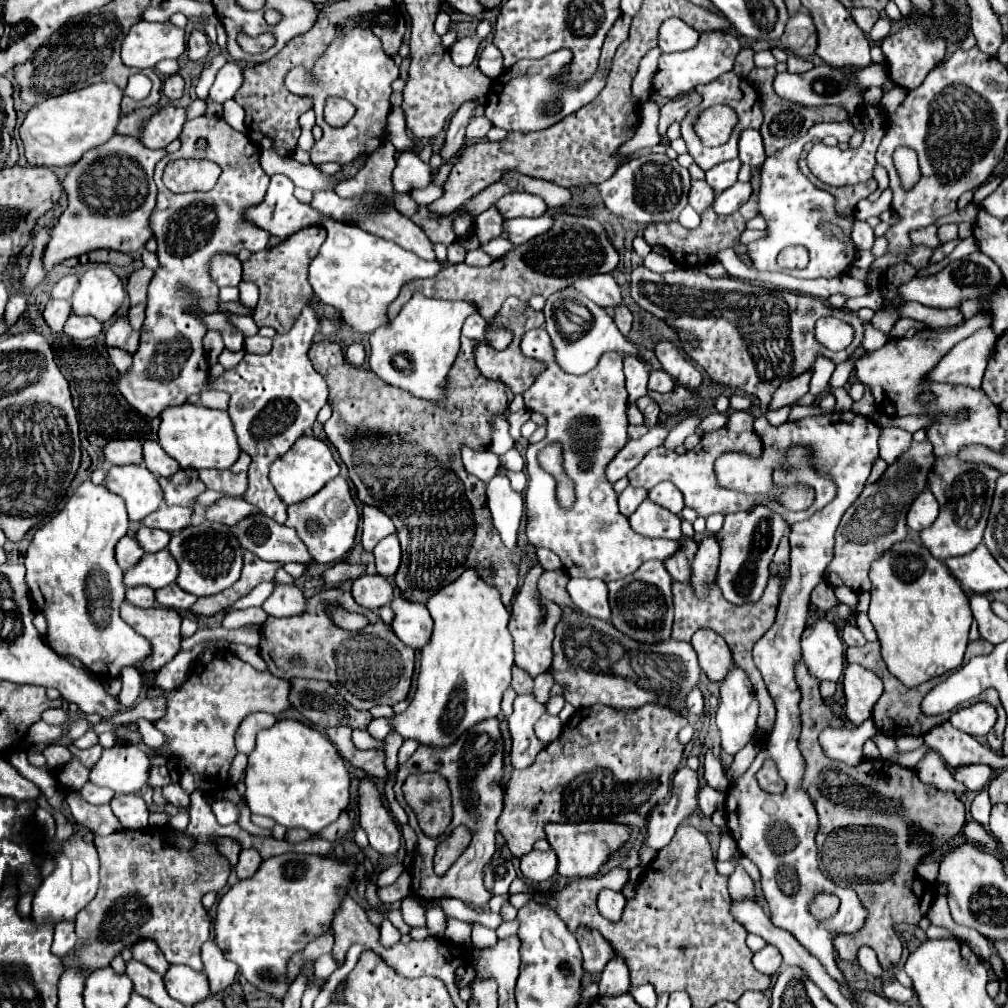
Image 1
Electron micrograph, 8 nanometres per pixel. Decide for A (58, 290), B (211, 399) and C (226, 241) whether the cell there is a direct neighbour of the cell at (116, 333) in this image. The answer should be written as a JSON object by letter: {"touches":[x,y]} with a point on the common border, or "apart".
{"A":"apart","B":"apart","C":{"touches":[138,344]}}

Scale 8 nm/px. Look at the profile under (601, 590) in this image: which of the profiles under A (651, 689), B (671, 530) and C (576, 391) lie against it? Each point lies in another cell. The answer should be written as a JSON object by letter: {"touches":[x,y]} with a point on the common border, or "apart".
{"A":{"touches":[592,616]},"B":"apart","C":{"touches":[590,577]}}

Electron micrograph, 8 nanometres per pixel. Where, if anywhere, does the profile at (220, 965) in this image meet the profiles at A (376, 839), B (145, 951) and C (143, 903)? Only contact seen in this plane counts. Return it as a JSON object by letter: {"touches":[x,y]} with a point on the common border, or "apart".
{"A":"apart","B":"apart","C":{"touches":[200,952]}}

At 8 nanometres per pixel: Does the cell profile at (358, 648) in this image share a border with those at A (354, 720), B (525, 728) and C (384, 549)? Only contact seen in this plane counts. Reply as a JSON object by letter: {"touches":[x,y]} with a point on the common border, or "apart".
{"A":{"touches":[334,689]},"B":"apart","C":"apart"}

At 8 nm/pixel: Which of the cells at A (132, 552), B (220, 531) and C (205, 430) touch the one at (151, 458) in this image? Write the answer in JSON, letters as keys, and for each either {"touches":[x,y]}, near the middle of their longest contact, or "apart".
{"A":"apart","B":"apart","C":{"touches":[168,454]}}

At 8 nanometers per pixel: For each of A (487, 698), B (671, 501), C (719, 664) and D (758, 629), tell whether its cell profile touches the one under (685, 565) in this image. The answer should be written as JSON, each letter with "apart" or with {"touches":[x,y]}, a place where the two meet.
{"A":"apart","B":"apart","C":"apart","D":{"touches":[680,582]}}

